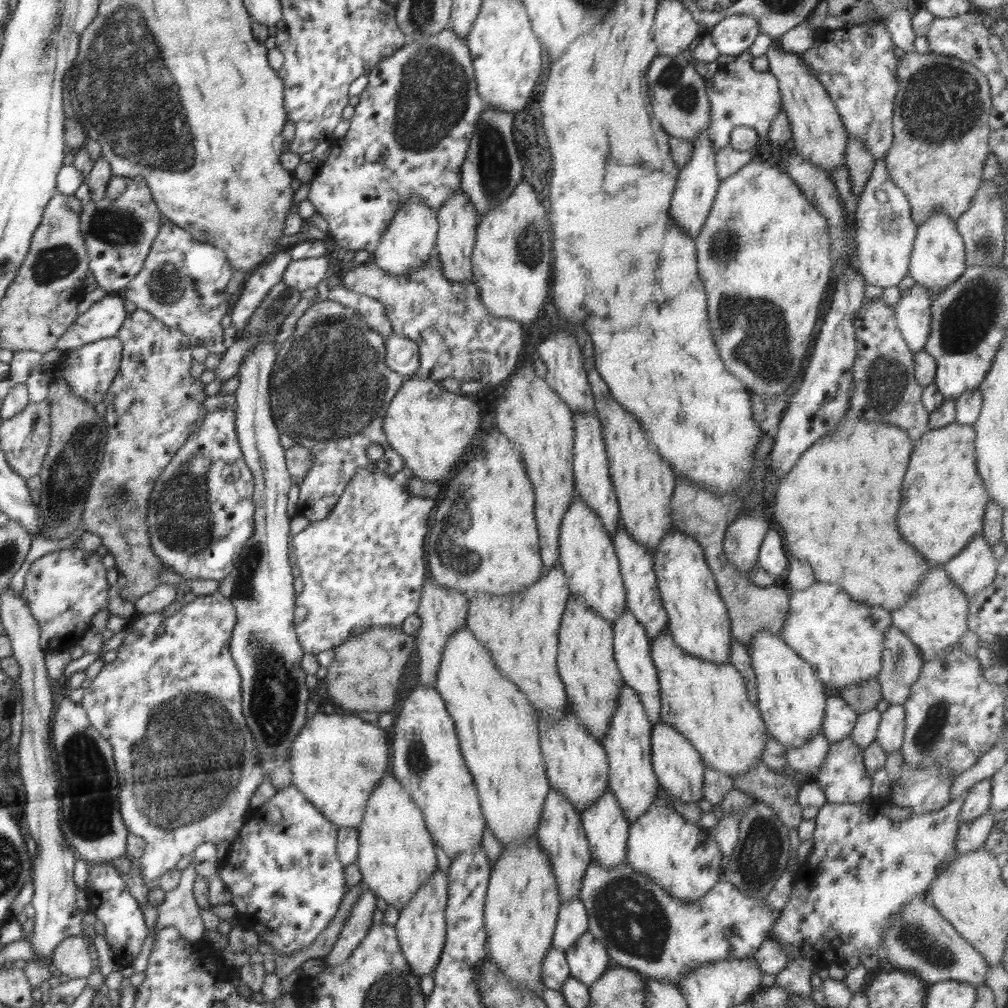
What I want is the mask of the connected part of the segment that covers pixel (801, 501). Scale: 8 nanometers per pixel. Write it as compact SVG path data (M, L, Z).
M848 413L831 434L803 452L776 488L774 518L786 534L789 556L808 562L816 581L836 583L855 601L880 606L887 612L904 605L908 595L920 585L920 577L934 565L922 560L914 548L902 540L896 526L900 488L912 454L912 442L898 426L868 422Z

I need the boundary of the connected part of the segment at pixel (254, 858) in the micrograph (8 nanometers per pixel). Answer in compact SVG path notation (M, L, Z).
M290 784L254 810L256 819L243 823L236 839L230 844L227 864L217 872L230 892L231 905L242 918L250 920L247 928L257 932L261 943L274 948L273 955L292 957L318 938L336 917L347 894L345 868L338 858L338 825L329 821L305 796Z

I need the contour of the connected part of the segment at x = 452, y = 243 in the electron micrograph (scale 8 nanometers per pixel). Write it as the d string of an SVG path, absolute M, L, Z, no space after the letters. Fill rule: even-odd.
M458 187L451 198L437 211L439 229L436 237L436 252L442 261L443 275L448 280L462 282L475 282L472 274L472 253L474 252L474 241L476 241L476 227L478 226L478 215L472 201L468 201L465 193Z

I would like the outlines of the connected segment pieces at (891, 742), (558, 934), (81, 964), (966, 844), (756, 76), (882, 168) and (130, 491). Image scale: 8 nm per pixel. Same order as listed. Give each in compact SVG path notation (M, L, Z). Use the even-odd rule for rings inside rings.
M891 704L881 713L876 741L886 754L901 749L905 733L905 714L906 709L903 704Z
M580 898L564 902L559 909L551 947L565 952L588 927L588 914Z
M84 936L69 937L65 940L55 950L51 962L61 974L67 974L72 979L89 976L92 970L92 960L90 960L88 944L84 942Z
M992 812L980 815L973 821L966 821L959 826L956 833L956 850L959 853L968 853L985 846L986 839L994 826L998 823Z
M745 51L738 55L734 62L721 65L714 76L707 81L707 95L712 114L712 121L707 131L714 152L730 144L731 132L737 126L752 127L758 131L758 138L765 138L768 136L774 117L780 113L782 98L776 76L770 70L755 70L752 61L752 54Z
M885 158L876 159L870 178L859 194L855 212L857 262L866 284L883 289L898 286L909 270L916 235L917 226L912 220L911 208L904 191L890 178Z
M135 309L128 314L123 328L116 333L122 342L121 365L118 376L110 384L110 391L103 400L106 405L105 422L108 424L108 441L104 449L104 463L95 475L95 482L88 489L87 504L83 510L85 532L98 534L102 544L114 555L115 566L123 580L120 596L126 601L134 601L148 594L162 583L176 588L191 588L195 595L209 595L218 591L219 582L200 579L190 583L178 574L166 570L152 551L148 537L148 499L156 478L172 461L174 454L186 443L186 440L200 429L206 414L201 403L207 397L204 386L192 378L190 369L194 361L191 352L193 343L186 334L177 328L166 326L147 310Z

